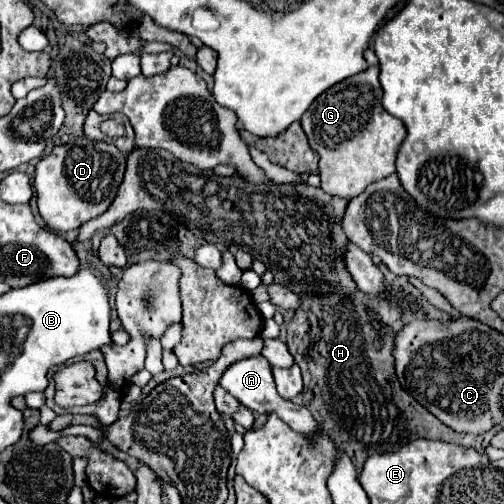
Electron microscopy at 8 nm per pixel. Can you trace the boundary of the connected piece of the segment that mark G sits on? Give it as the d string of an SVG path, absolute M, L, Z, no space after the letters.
M370 66L364 72L338 82L322 92L302 116L302 128L308 142L320 154L320 188L326 194L354 198L372 182L396 172L394 162L398 148L406 138L406 128L382 108L378 74L380 68Z

